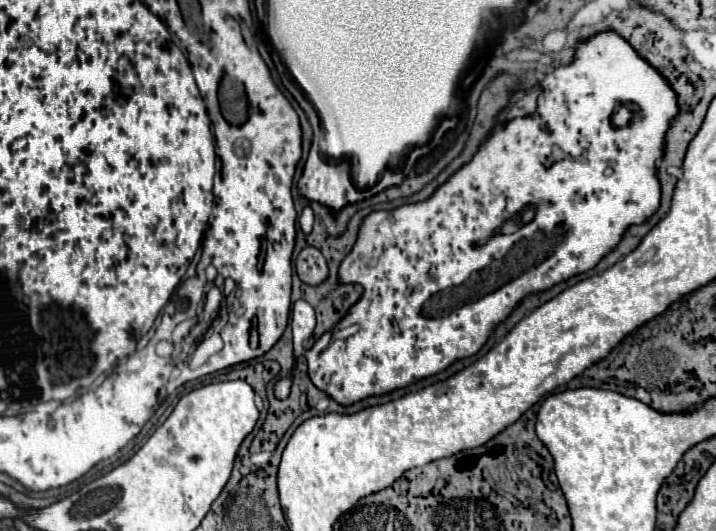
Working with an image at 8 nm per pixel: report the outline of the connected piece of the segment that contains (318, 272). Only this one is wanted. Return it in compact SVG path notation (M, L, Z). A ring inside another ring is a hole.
M304 248L296 258L296 272L304 284L318 286L328 278L328 266L320 250Z

